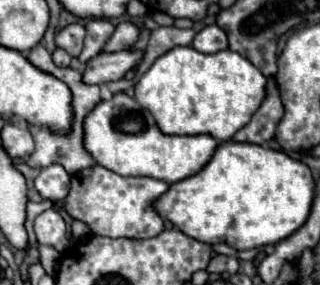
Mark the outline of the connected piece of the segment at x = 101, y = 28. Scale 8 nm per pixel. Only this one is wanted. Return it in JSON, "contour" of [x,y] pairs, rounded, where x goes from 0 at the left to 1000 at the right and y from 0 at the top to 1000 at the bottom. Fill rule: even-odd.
{"contour":[[[281,63],[269,84],[269,140],[263,140],[263,175],[244,196],[250,218],[275,218],[281,204],[294,204],[300,189],[319,182],[325,147],[350,126],[356,112],[356,84],[344,84],[344,70],[319,70],[319,63]]]}

